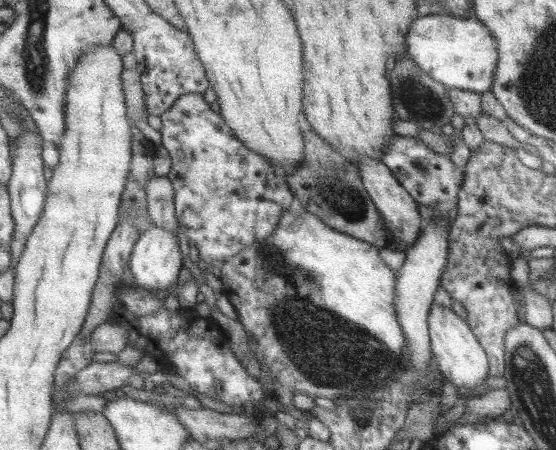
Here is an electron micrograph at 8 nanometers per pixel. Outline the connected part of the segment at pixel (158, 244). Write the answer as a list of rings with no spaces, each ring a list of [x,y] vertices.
[[[154,226],[150,231],[142,234],[138,241],[131,260],[131,271],[135,276],[133,286],[142,287],[144,291],[149,290],[157,294],[161,289],[170,289],[182,275],[184,269],[184,253],[178,242],[178,235],[168,231],[164,227]]]

